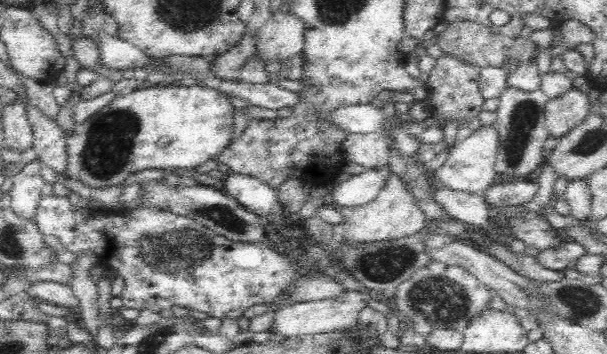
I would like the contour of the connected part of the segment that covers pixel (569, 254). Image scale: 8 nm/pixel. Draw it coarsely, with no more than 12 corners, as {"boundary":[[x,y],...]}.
{"boundary":[[563,237],[535,258],[544,268],[560,272],[574,267],[587,251]]}

